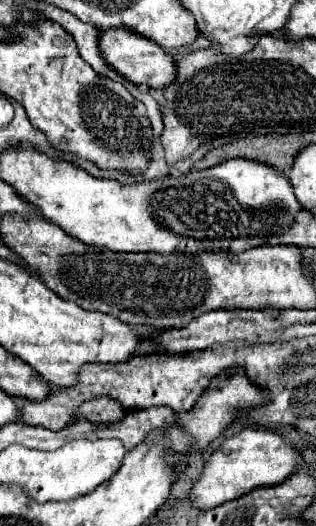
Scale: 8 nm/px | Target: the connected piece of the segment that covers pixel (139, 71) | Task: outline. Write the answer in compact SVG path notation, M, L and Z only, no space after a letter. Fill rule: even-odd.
M102 29L98 31L98 43L100 43L100 53L106 59L106 63L114 69L120 71L122 77L136 85L148 85L156 89L168 87L174 77L176 77L176 65L174 57L166 53L162 47L158 47L152 41L146 41L144 37L130 33L130 29Z

